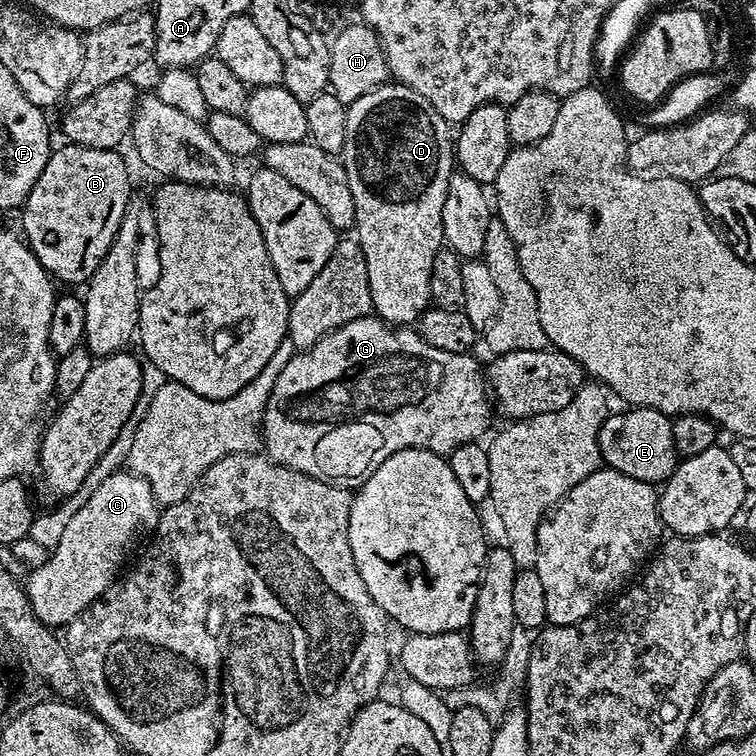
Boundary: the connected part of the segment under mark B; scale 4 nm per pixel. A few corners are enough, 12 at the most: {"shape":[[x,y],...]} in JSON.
{"shape":[[61,143],[22,206],[49,276],[87,285],[132,180],[119,151]]}

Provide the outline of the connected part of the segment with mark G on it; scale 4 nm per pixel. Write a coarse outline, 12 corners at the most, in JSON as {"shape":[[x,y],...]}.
{"shape":[[354,318],[297,351],[269,460],[363,481],[494,417],[486,372]]}

